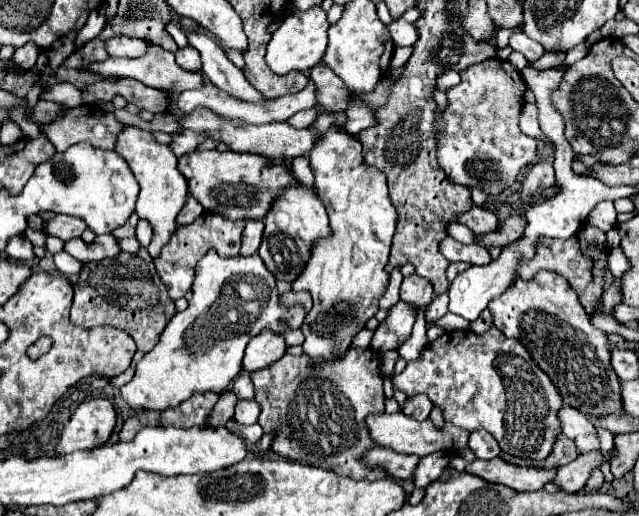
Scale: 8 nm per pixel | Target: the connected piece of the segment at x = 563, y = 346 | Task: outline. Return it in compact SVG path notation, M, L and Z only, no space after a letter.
M550 270L538 272L532 280L522 280L520 276L516 276L514 284L510 284L510 288L502 296L494 298L488 304L488 310L492 312L492 324L496 328L500 328L504 336L520 340L532 354L534 362L536 362L536 358L540 360L540 368L550 376L550 380L554 382L562 400L568 406L578 408L580 412L584 412L588 416L604 416L604 414L612 414L612 412L622 414L620 380L610 366L608 336L592 326L590 316L584 312L576 292L572 290L572 286L568 284L568 280L564 276L558 276L556 272L550 272Z

